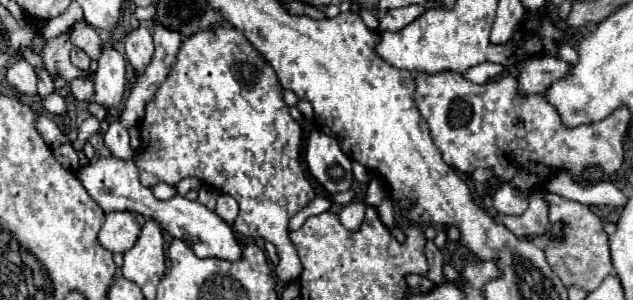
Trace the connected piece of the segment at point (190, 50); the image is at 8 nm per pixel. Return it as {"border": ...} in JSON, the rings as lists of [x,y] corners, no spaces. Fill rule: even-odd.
{"border":[[[220,26],[220,30],[204,30],[182,42],[176,64],[168,78],[156,92],[156,100],[148,104],[144,122],[140,126],[140,148],[136,150],[140,162],[140,182],[152,188],[158,182],[178,184],[182,178],[196,176],[212,184],[218,192],[230,194],[240,204],[240,214],[234,222],[234,230],[246,238],[264,238],[278,248],[279,262],[275,274],[280,282],[299,278],[302,265],[294,245],[288,237],[290,218],[310,204],[316,194],[304,176],[300,164],[300,140],[302,128],[290,116],[290,108],[284,104],[282,86],[274,68],[264,56],[248,42],[242,30],[234,26]]]}

